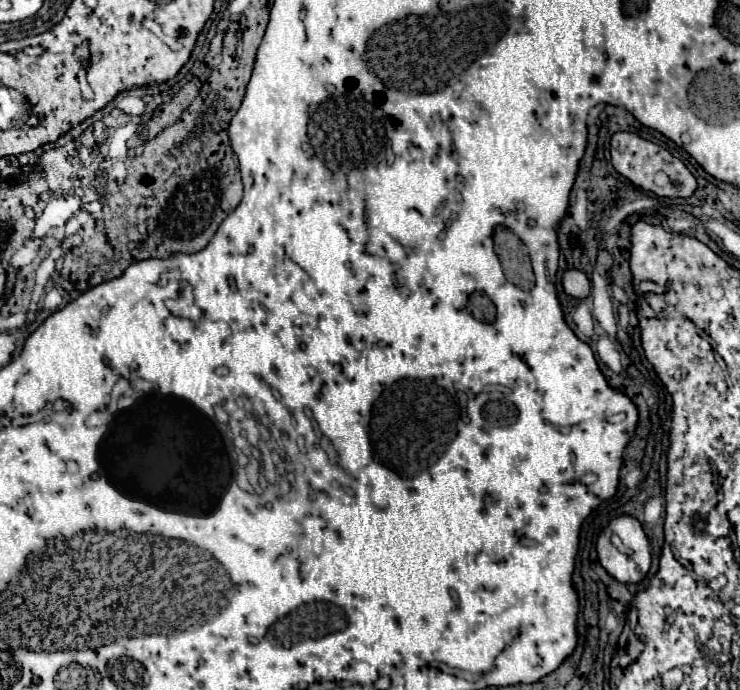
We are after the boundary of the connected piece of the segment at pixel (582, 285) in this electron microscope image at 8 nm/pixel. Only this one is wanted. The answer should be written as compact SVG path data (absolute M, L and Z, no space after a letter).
M567 271L563 275L563 289L565 293L569 293L571 297L577 297L577 299L585 299L589 295L589 289L591 289L591 283L589 279L585 277L583 271Z

